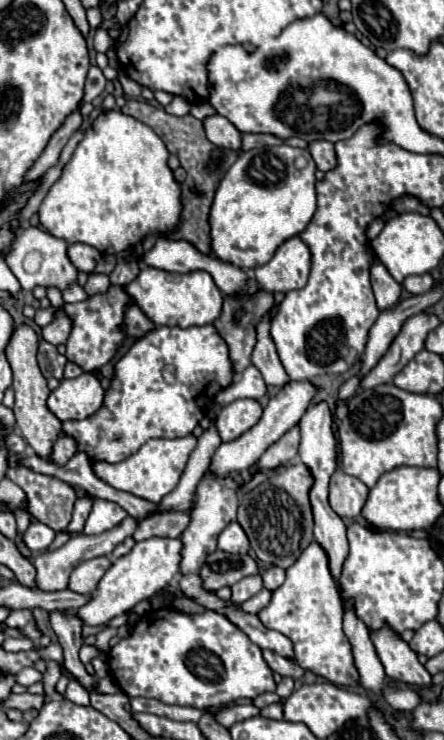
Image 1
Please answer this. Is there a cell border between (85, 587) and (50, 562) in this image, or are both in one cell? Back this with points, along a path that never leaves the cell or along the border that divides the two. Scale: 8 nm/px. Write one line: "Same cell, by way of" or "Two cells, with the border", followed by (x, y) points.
Two cells, with the border (69, 588), (71, 573), (77, 565), (95, 557), (109, 557)

